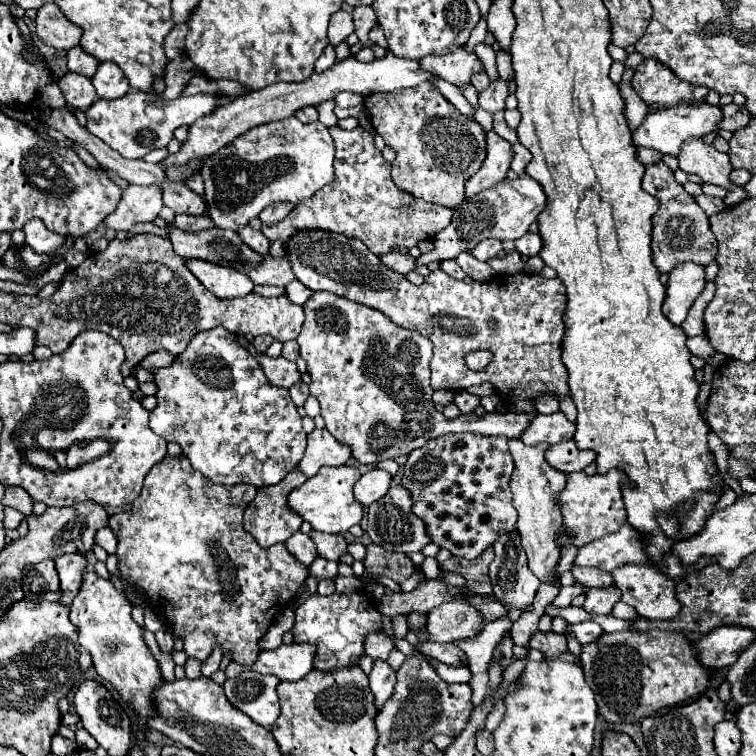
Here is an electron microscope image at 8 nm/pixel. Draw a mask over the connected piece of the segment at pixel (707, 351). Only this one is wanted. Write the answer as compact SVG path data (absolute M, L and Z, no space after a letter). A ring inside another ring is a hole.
M705 335L693 337L693 339L689 337L689 339L687 339L687 349L689 349L691 355L697 355L697 357L701 357L701 359L705 359L705 361L709 361L709 359L715 355L715 349L711 347L711 343L707 341Z

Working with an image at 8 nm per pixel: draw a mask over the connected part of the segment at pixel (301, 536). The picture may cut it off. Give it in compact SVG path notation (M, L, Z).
M297 531L285 545L287 545L287 551L289 551L299 563L303 563L305 567L309 567L309 565L315 561L315 557L317 557L317 551L315 551L313 541L311 541L305 533L301 533L301 531Z

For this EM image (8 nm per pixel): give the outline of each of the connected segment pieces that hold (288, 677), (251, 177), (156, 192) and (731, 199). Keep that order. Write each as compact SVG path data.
M307 643L279 645L273 651L261 651L251 671L261 675L275 675L281 681L299 681L313 669L315 649Z
M295 117L257 125L221 147L201 165L209 217L219 229L241 231L249 219L279 201L299 203L333 181L333 139L323 123L301 123Z
M129 185L123 191L123 197L117 205L117 209L105 217L105 227L113 231L131 231L137 223L149 223L153 221L163 207L161 201L161 187L149 185L149 187L137 187Z
M685 141L681 145L681 157L679 157L679 169L685 173L695 173L703 179L703 183L715 183L729 191L729 195L723 199L725 205L737 205L743 199L747 199L747 193L743 187L737 187L729 181L731 165L729 157L725 153L719 153L713 145L707 145L701 141Z

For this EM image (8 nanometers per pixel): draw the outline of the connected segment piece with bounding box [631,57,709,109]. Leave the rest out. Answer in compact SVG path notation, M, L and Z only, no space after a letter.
M645 59L631 79L635 93L647 103L659 109L669 109L681 101L703 101L707 91L703 85L691 85L679 79L667 65L657 59Z

